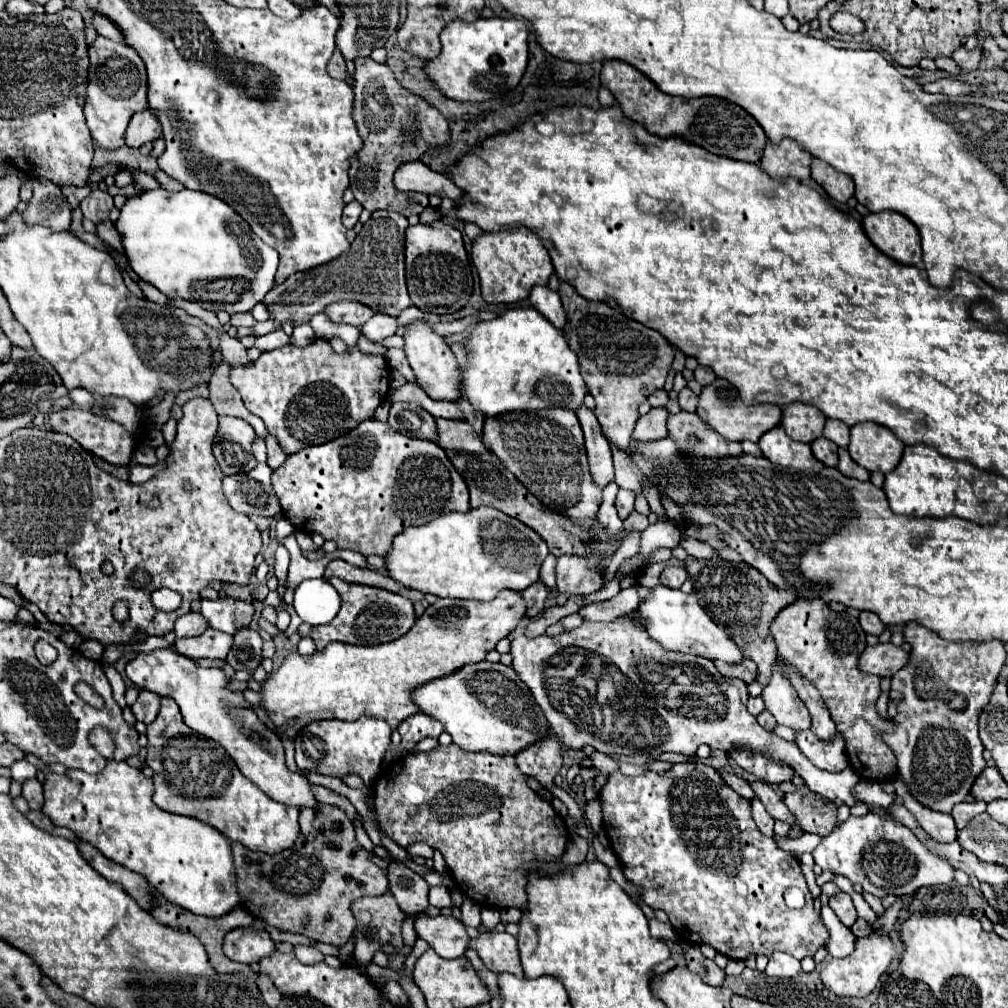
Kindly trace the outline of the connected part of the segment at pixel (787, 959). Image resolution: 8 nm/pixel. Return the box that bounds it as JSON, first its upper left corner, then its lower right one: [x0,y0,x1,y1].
[766,951,800,977]

